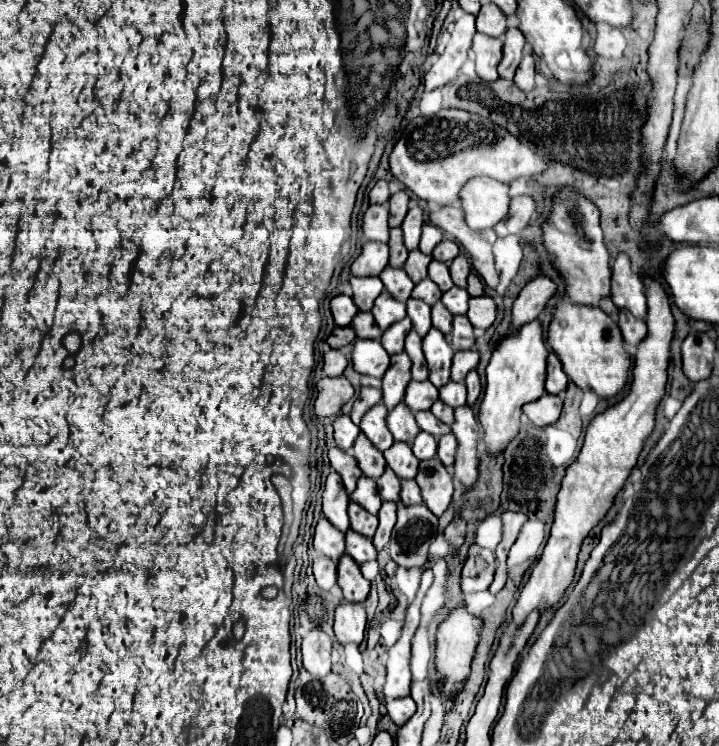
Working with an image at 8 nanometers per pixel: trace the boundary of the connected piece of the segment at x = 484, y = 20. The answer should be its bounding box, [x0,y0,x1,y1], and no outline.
[476,2,506,38]

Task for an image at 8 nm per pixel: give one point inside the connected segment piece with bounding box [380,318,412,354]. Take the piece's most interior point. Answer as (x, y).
(393, 339)

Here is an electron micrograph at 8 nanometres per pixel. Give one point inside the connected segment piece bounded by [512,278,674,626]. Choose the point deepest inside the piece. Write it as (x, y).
(614, 439)

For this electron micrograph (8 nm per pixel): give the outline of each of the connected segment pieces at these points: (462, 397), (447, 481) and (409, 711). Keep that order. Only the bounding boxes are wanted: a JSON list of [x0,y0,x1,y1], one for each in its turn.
[[440,380,466,408],[416,458,452,516],[386,696,416,726]]

